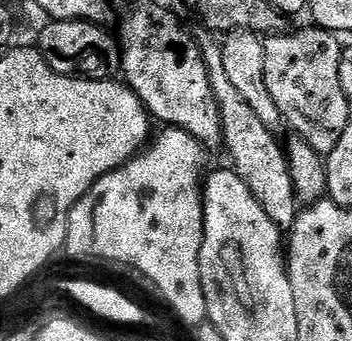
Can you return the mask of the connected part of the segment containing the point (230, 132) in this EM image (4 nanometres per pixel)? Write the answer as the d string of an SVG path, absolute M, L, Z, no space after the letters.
M205 34L201 36L199 43L202 58L205 60L209 71L210 85L214 88L214 96L218 100L218 110L222 118L222 134L224 136L224 147L229 148L229 156L233 159L232 171L243 178L245 185L255 194L255 202L263 206L263 214L275 222L275 226L282 230L292 229L293 223L299 215L299 201L295 194L295 182L291 178L289 163L285 157L282 141L277 141L274 129L267 125L255 115L255 110L247 106L243 94L231 86L227 79L227 70L223 70L223 50L214 37Z

